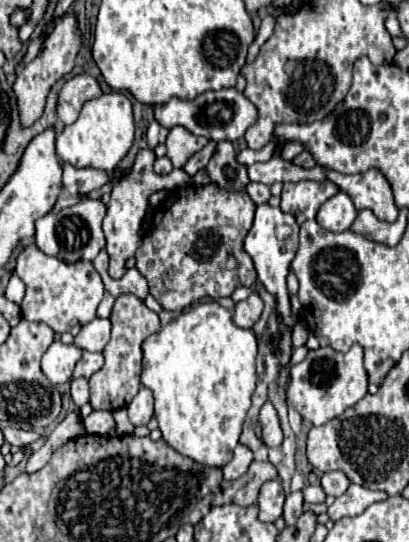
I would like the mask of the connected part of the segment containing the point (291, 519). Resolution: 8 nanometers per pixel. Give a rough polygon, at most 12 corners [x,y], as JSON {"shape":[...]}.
{"shape":[[293,491],[285,499],[283,519],[293,525],[303,513],[303,493]]}

